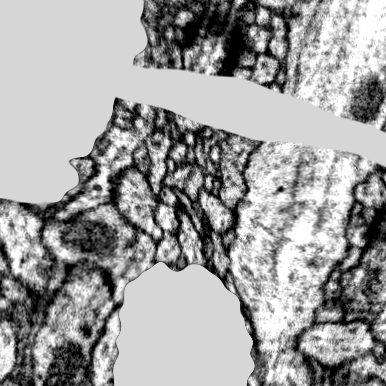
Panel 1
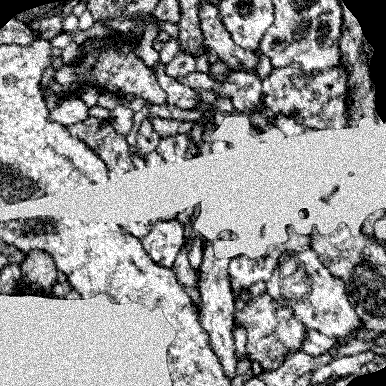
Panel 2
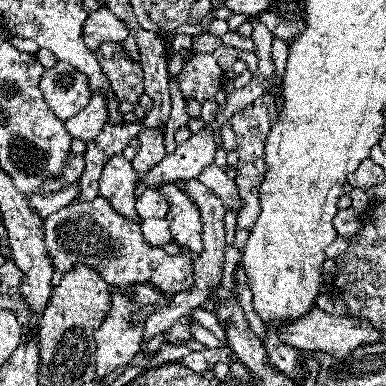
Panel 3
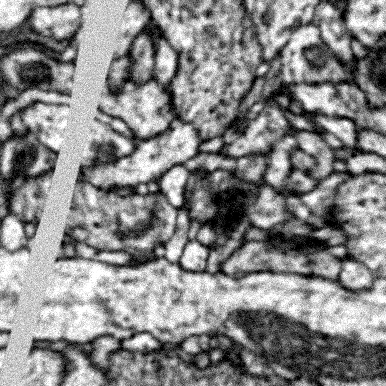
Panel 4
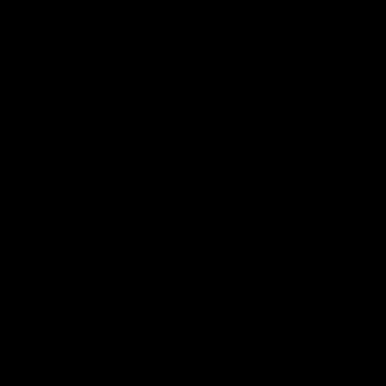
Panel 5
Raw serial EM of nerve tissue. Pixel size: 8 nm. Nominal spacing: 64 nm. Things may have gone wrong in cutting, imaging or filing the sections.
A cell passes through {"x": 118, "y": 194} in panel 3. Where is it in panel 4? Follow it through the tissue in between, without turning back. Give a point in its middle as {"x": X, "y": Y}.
{"x": 176, "y": 144}

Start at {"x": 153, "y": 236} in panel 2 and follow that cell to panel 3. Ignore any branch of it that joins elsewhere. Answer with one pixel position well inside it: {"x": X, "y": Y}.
{"x": 216, "y": 179}

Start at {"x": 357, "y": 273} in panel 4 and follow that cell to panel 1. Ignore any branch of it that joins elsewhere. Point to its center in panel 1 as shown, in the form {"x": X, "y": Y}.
{"x": 266, "y": 71}

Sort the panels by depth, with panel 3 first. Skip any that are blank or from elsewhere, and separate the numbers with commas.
3, 1, 2, 4

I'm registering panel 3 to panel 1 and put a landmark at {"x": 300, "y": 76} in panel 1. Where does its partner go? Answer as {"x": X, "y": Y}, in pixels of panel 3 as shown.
{"x": 297, "y": 90}

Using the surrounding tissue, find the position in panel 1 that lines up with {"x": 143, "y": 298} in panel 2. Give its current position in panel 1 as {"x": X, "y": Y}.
{"x": 267, "y": 257}

